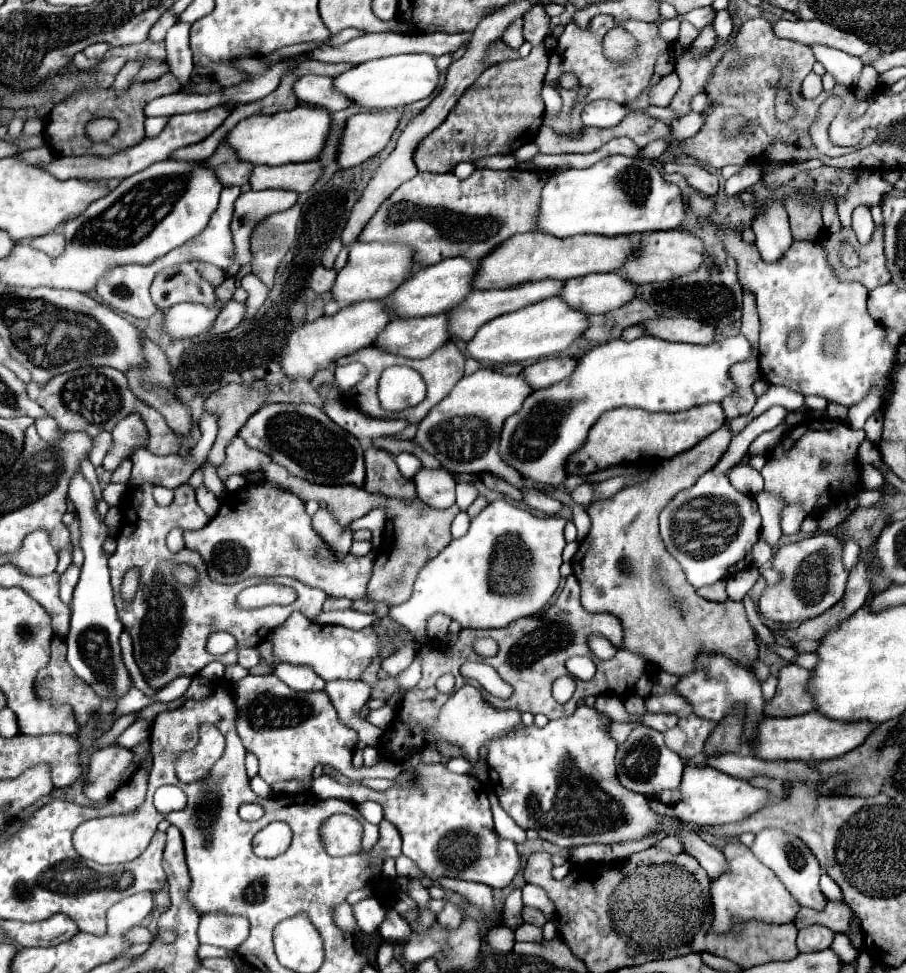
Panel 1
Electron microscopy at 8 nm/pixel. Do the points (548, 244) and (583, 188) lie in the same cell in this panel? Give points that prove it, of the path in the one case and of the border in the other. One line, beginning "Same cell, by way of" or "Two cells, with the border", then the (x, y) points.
Two cells, with the border (537, 230), (541, 233), (562, 238), (580, 234), (606, 236), (641, 235)

